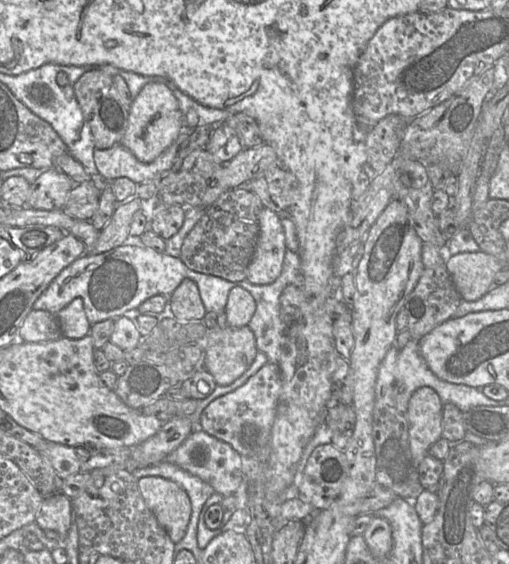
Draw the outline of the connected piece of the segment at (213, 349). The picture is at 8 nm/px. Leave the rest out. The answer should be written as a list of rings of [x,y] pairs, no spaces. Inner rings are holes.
[[[248,326],[208,329],[204,342],[204,369],[209,372],[217,386],[227,386],[244,374],[258,352],[254,333]]]

